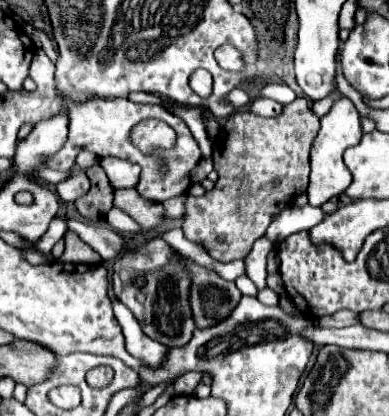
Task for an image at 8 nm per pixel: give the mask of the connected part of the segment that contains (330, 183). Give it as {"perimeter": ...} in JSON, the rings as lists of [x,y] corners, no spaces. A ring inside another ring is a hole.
{"perimeter":[[[339,98],[333,102],[331,110],[321,118],[321,130],[311,146],[311,184],[307,188],[309,204],[321,206],[323,202],[331,200],[333,196],[345,192],[345,188],[351,184],[351,174],[343,164],[343,152],[349,146],[359,144],[363,132],[359,122],[359,112],[355,104],[349,98]]]}

